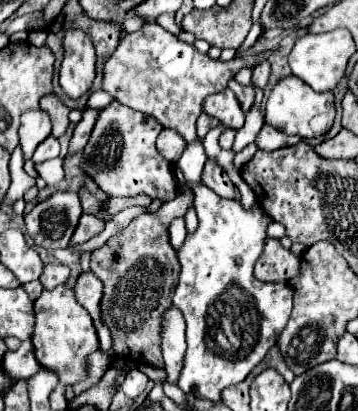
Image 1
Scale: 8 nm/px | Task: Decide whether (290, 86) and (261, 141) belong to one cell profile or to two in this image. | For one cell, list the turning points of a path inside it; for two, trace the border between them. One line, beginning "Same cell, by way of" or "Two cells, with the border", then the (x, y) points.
Two cells, with the border (265, 123), (286, 134), (296, 135), (303, 139)

